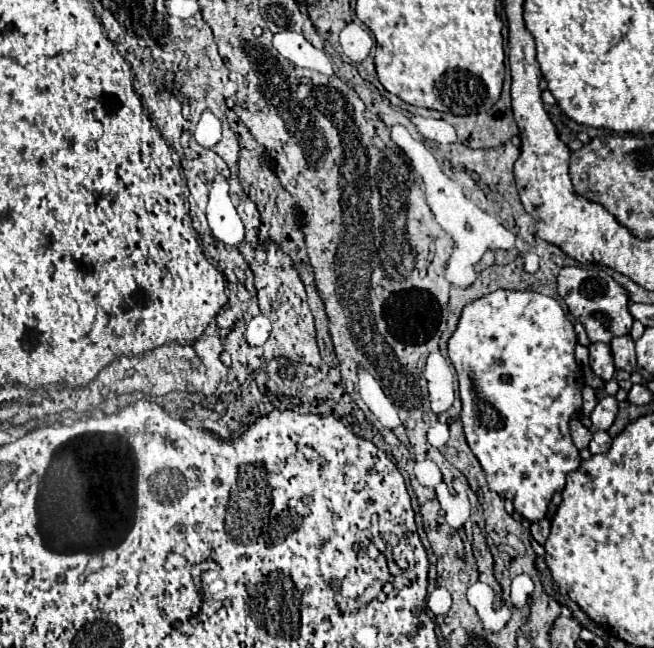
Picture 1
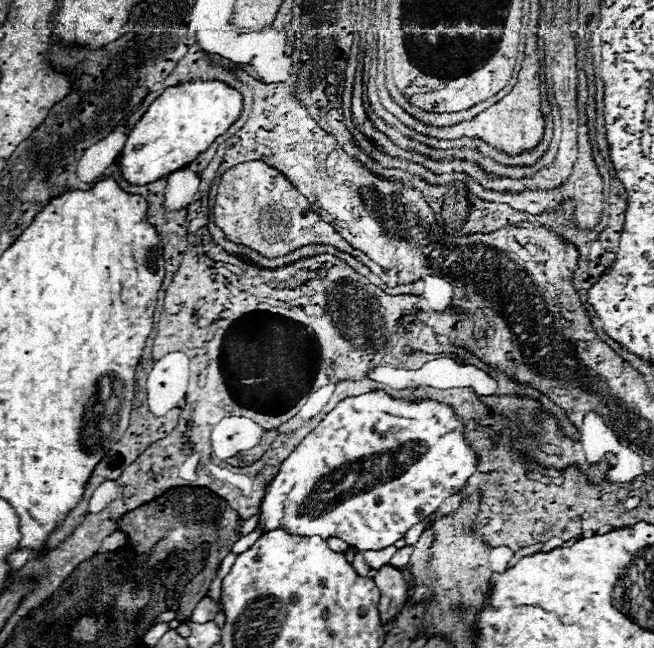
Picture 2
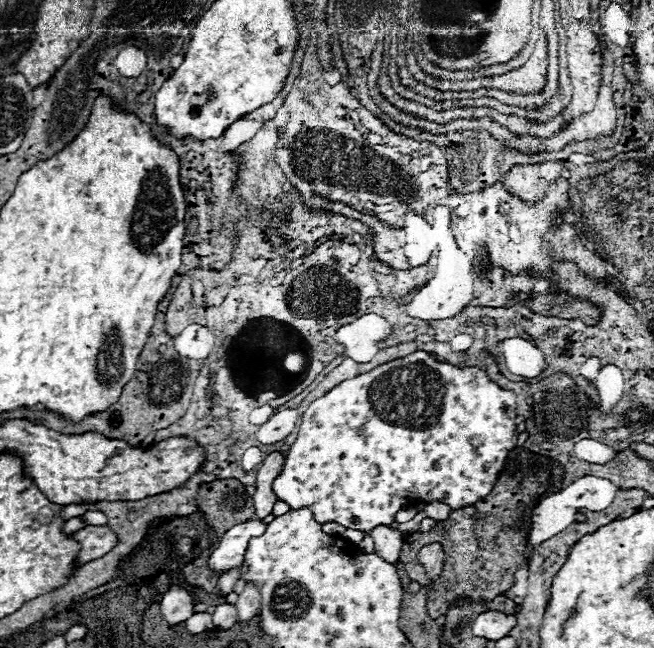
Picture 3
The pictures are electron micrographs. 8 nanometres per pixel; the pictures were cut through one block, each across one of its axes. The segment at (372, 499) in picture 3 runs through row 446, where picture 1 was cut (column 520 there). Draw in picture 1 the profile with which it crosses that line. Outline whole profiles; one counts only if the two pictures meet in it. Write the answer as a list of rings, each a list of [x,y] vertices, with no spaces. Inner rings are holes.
[[[496,290],[496,292],[490,292],[482,298],[476,298],[472,300],[470,304],[464,306],[462,310],[462,316],[458,320],[458,326],[456,330],[452,332],[450,340],[448,340],[448,358],[456,370],[456,376],[458,376],[458,390],[460,390],[460,400],[462,400],[462,412],[460,412],[460,420],[464,424],[464,434],[466,434],[466,442],[470,446],[470,450],[474,452],[474,456],[478,458],[484,474],[486,474],[486,480],[488,480],[488,486],[490,490],[494,490],[496,494],[500,494],[502,498],[508,498],[512,500],[514,504],[514,510],[518,514],[522,514],[524,518],[528,518],[530,522],[540,522],[544,516],[546,516],[546,508],[552,500],[552,494],[556,490],[562,490],[564,488],[564,482],[566,482],[566,474],[572,472],[572,470],[578,470],[580,466],[580,454],[578,454],[578,448],[574,446],[572,438],[570,438],[570,420],[572,420],[572,414],[582,406],[582,386],[584,386],[584,378],[582,378],[582,372],[574,360],[574,346],[576,346],[576,334],[574,334],[574,326],[572,322],[566,318],[562,306],[550,298],[550,296],[544,296],[544,294],[538,294],[538,292],[530,292],[530,290]]]

